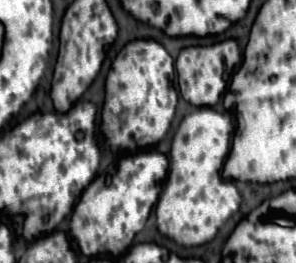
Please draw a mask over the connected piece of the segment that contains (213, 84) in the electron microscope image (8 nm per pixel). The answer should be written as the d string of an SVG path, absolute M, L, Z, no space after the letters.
M225 40L219 44L211 44L211 46L183 48L175 62L177 84L179 84L181 96L195 106L217 106L221 100L221 94L225 92L227 82L229 82L229 76L227 76L229 68L233 74L239 62L241 62L241 50L235 40Z

